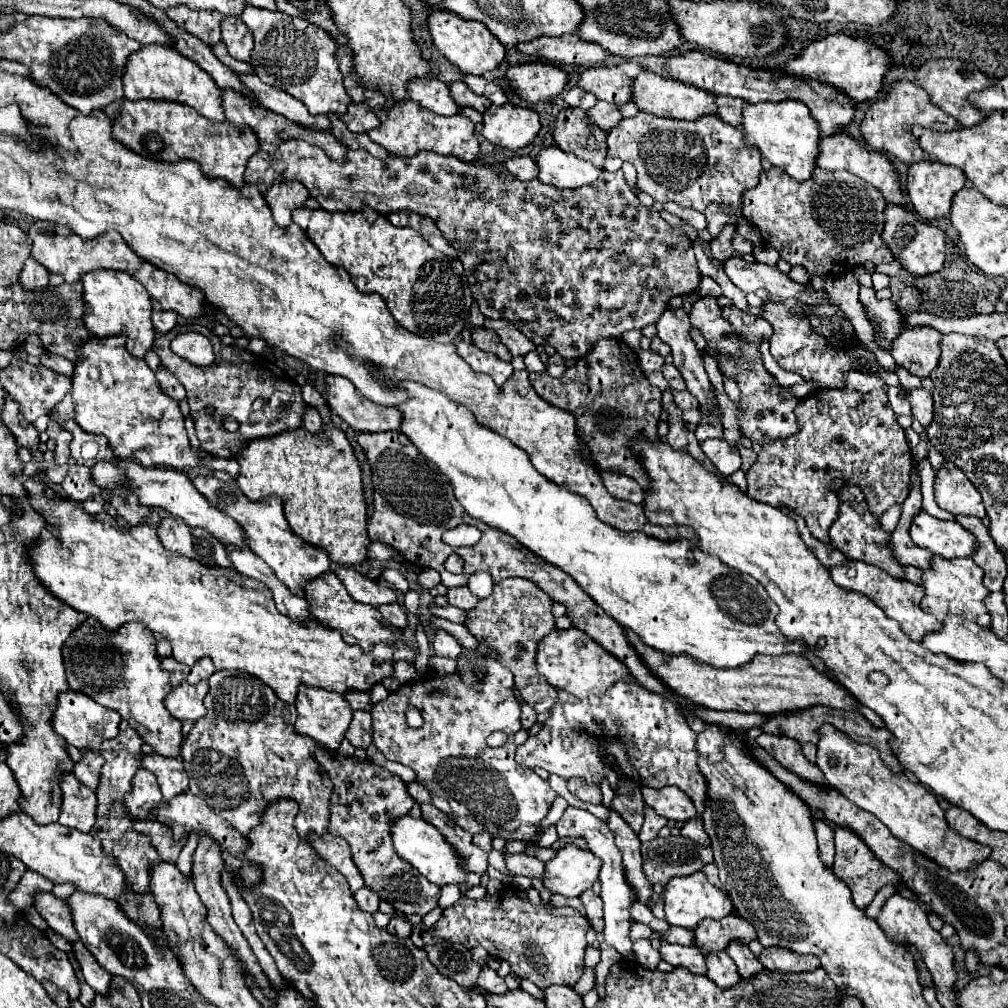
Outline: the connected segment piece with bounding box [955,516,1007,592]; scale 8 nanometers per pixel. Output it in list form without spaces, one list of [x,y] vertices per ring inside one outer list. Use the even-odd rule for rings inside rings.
[[[955,516],[955,522],[959,522],[963,528],[967,528],[971,534],[975,534],[977,552],[973,554],[973,560],[985,572],[985,586],[991,592],[999,592],[1003,586],[1003,578],[1007,576],[1005,574],[1007,564],[1005,564],[1003,554],[997,550],[995,542],[991,542],[987,526],[983,526],[979,518],[971,518],[971,516]]]

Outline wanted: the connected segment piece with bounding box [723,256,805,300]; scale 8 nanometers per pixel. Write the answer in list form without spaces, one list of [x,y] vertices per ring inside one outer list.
[[[731,256],[729,260],[725,260],[723,270],[727,278],[745,294],[765,288],[767,292],[779,296],[781,300],[787,300],[799,296],[805,290],[805,286],[789,280],[787,274],[779,272],[775,266],[767,266],[761,262],[749,264],[741,256]]]

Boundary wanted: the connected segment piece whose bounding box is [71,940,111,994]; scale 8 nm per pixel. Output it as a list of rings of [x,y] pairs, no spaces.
[[[75,940],[71,946],[73,946],[75,958],[77,958],[79,966],[81,966],[81,972],[83,972],[85,982],[87,982],[95,992],[99,992],[99,994],[107,992],[107,984],[111,982],[111,974],[107,974],[107,970],[103,970],[103,968],[91,958],[91,954],[87,954],[87,948],[85,948],[79,940]]]

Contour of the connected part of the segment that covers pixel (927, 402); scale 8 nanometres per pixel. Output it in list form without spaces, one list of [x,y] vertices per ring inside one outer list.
[[[917,388],[907,392],[907,400],[911,404],[911,414],[915,420],[921,422],[921,426],[929,426],[933,418],[933,398],[931,392],[925,388]]]

